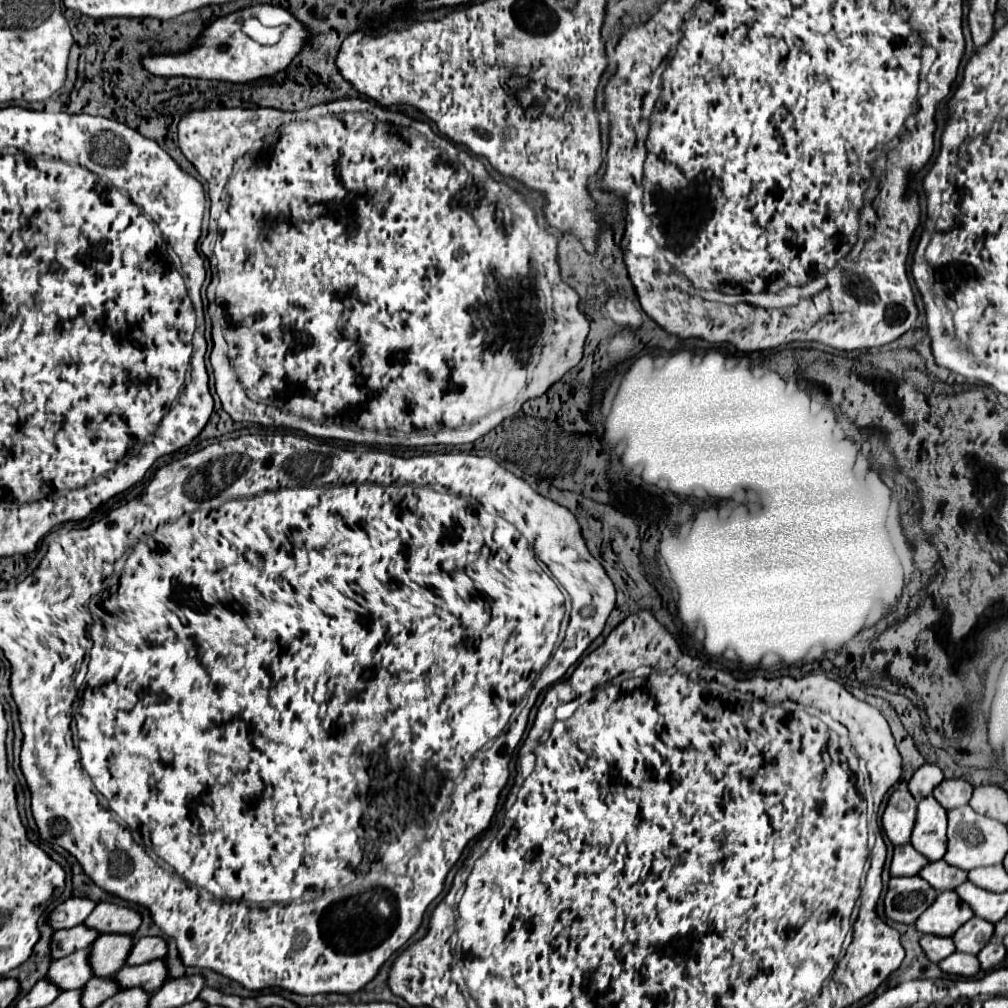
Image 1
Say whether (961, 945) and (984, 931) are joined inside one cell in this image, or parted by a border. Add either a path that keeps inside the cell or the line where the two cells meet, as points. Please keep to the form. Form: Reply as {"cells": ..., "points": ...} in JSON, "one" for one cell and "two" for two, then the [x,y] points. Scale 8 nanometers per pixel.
{"cells":"one","points":[[973,933]]}

